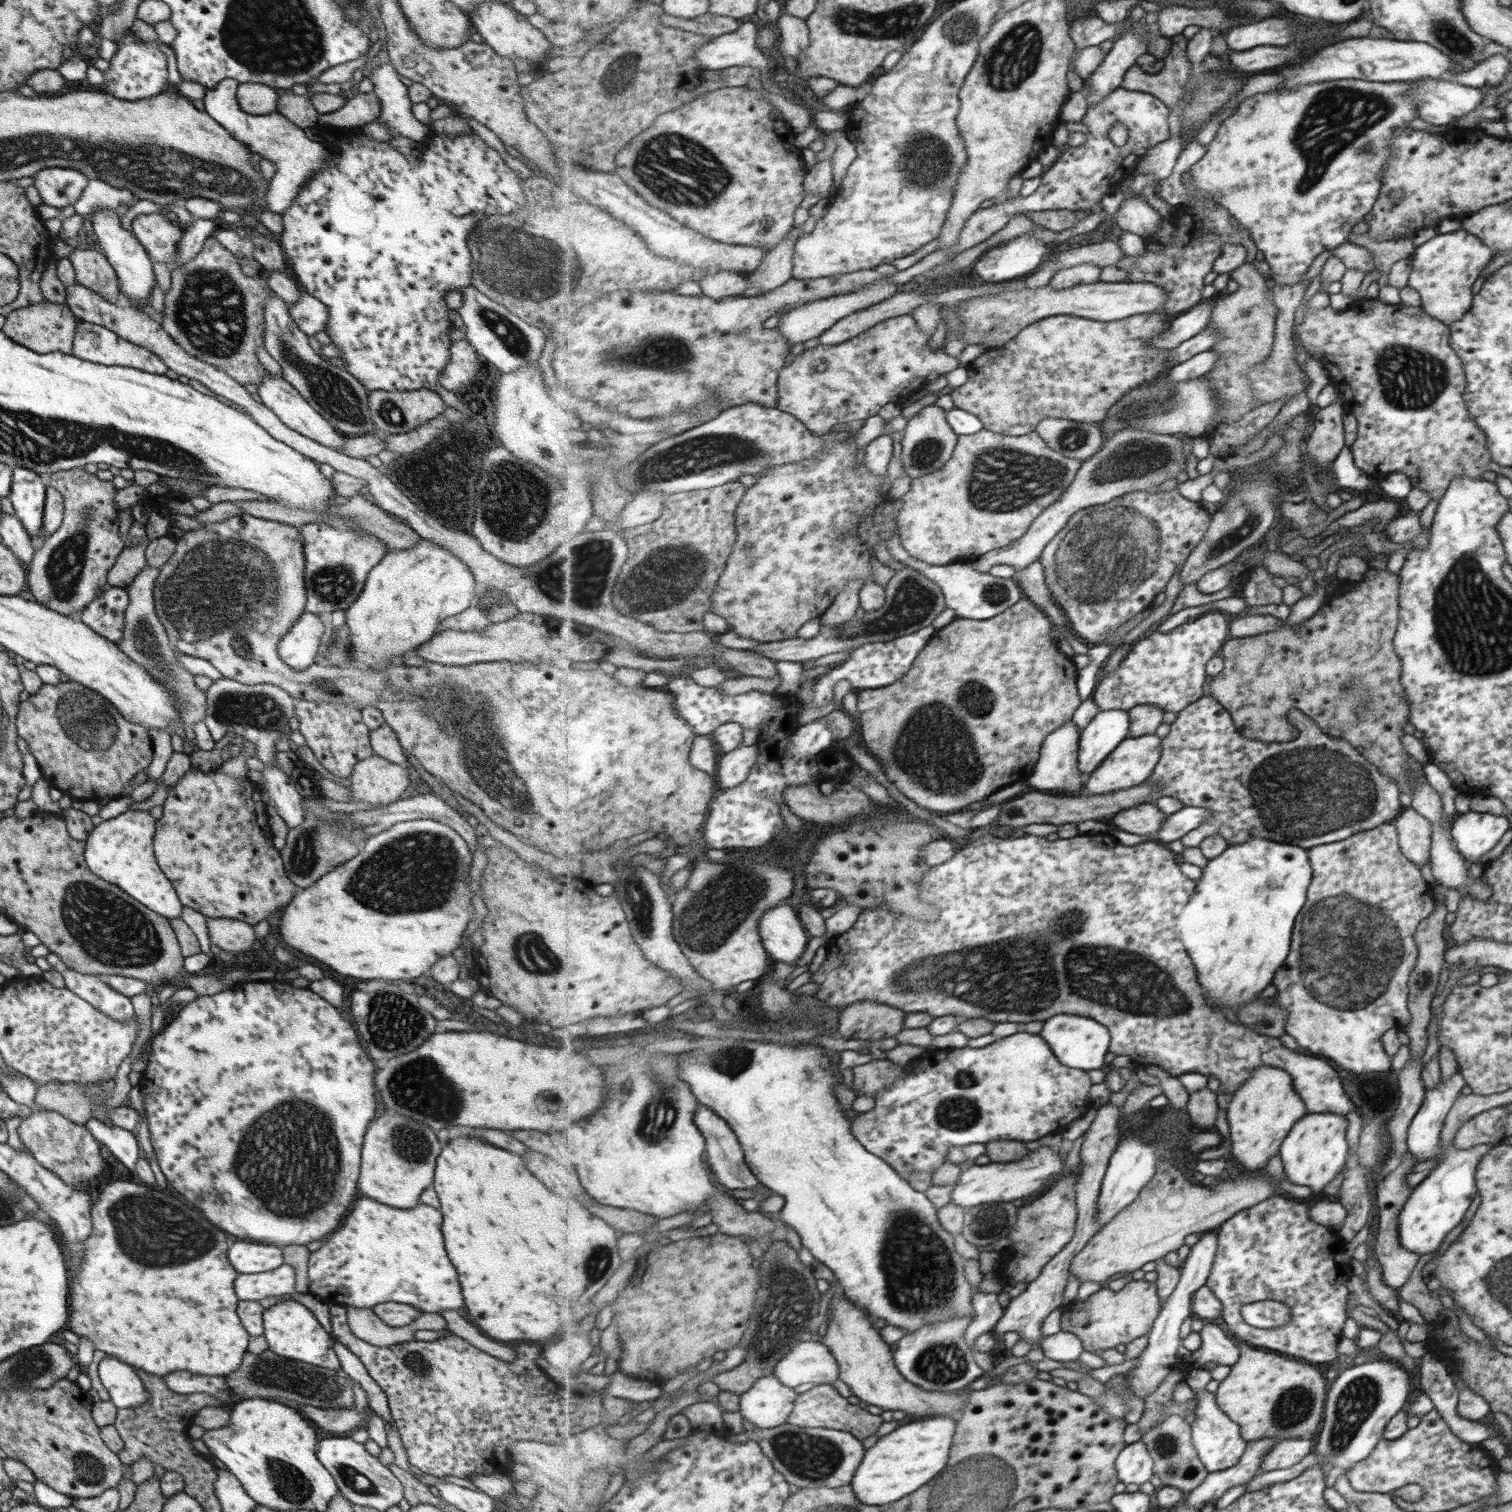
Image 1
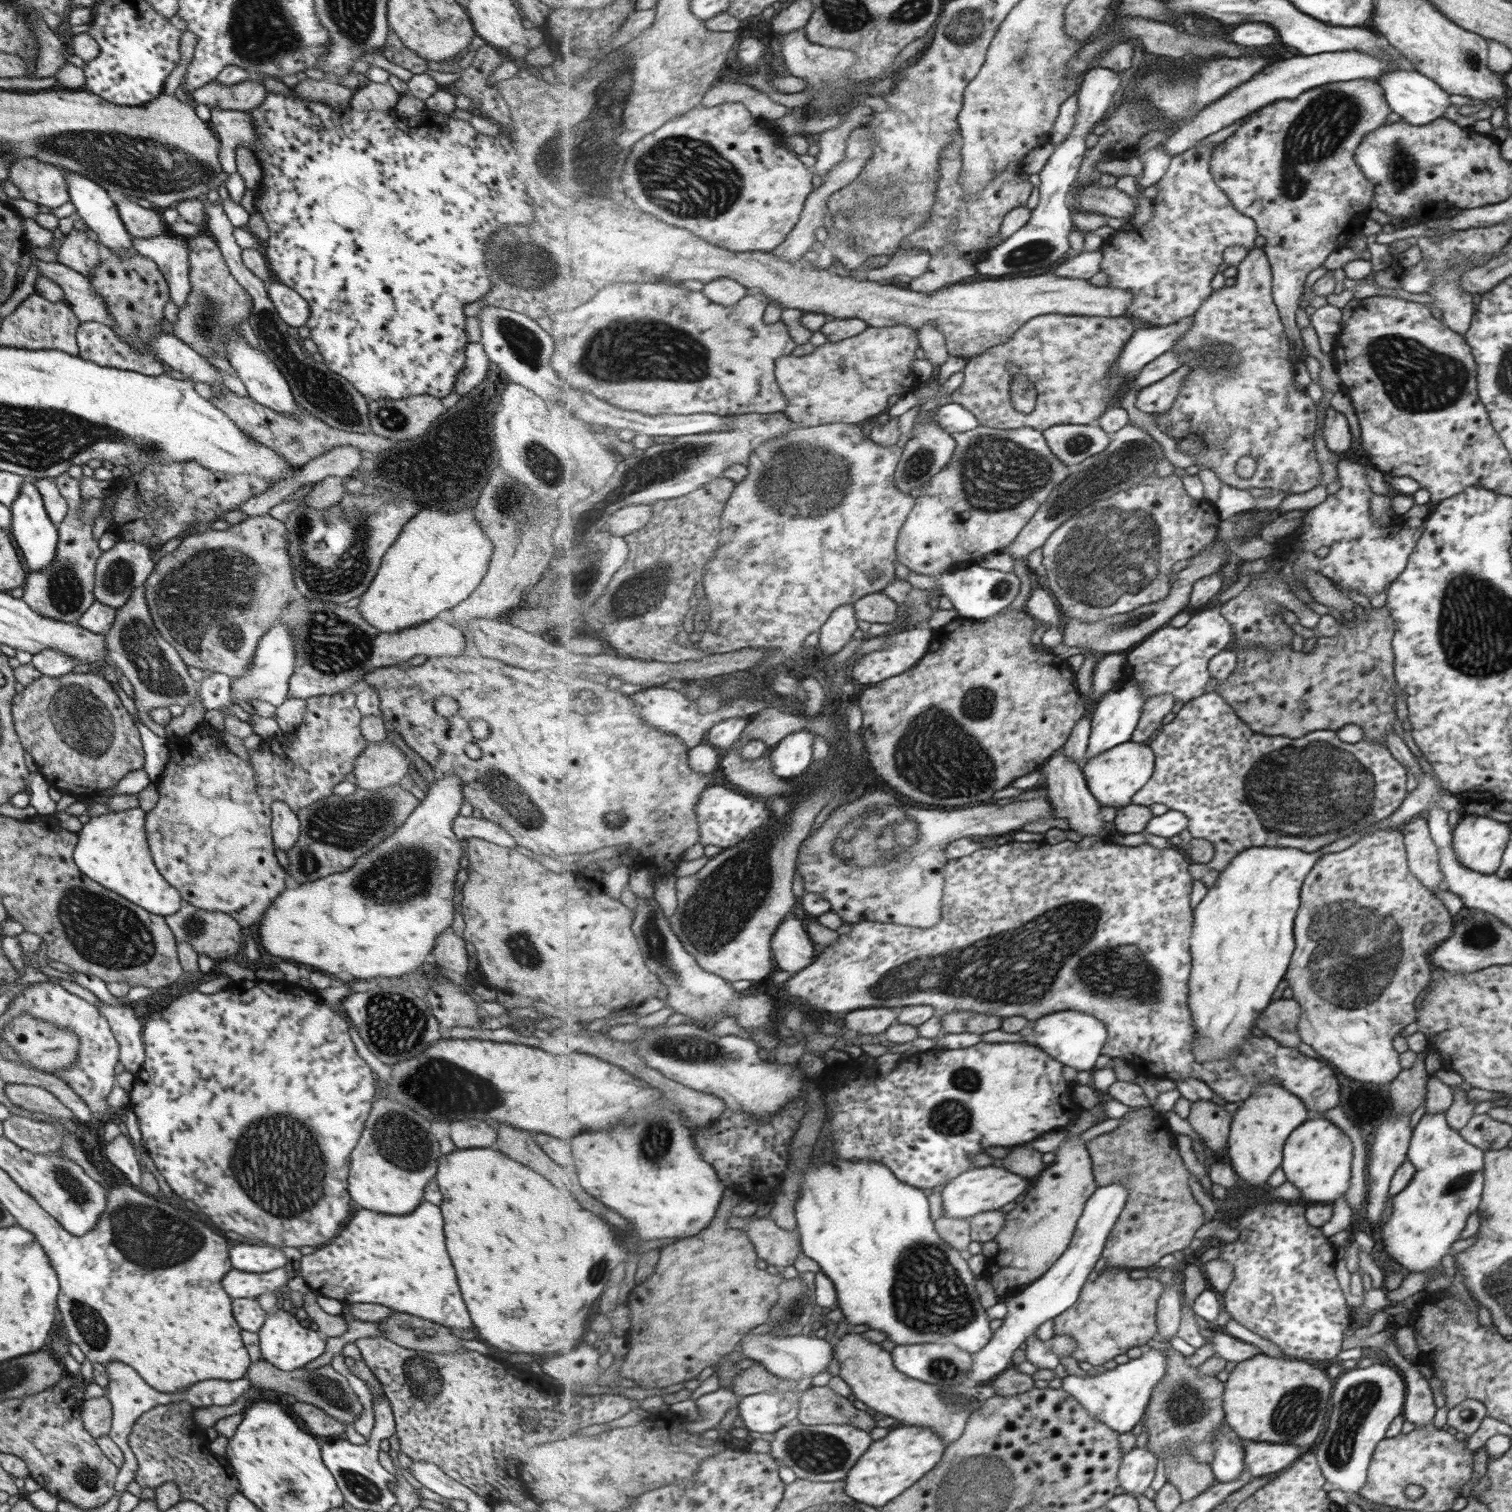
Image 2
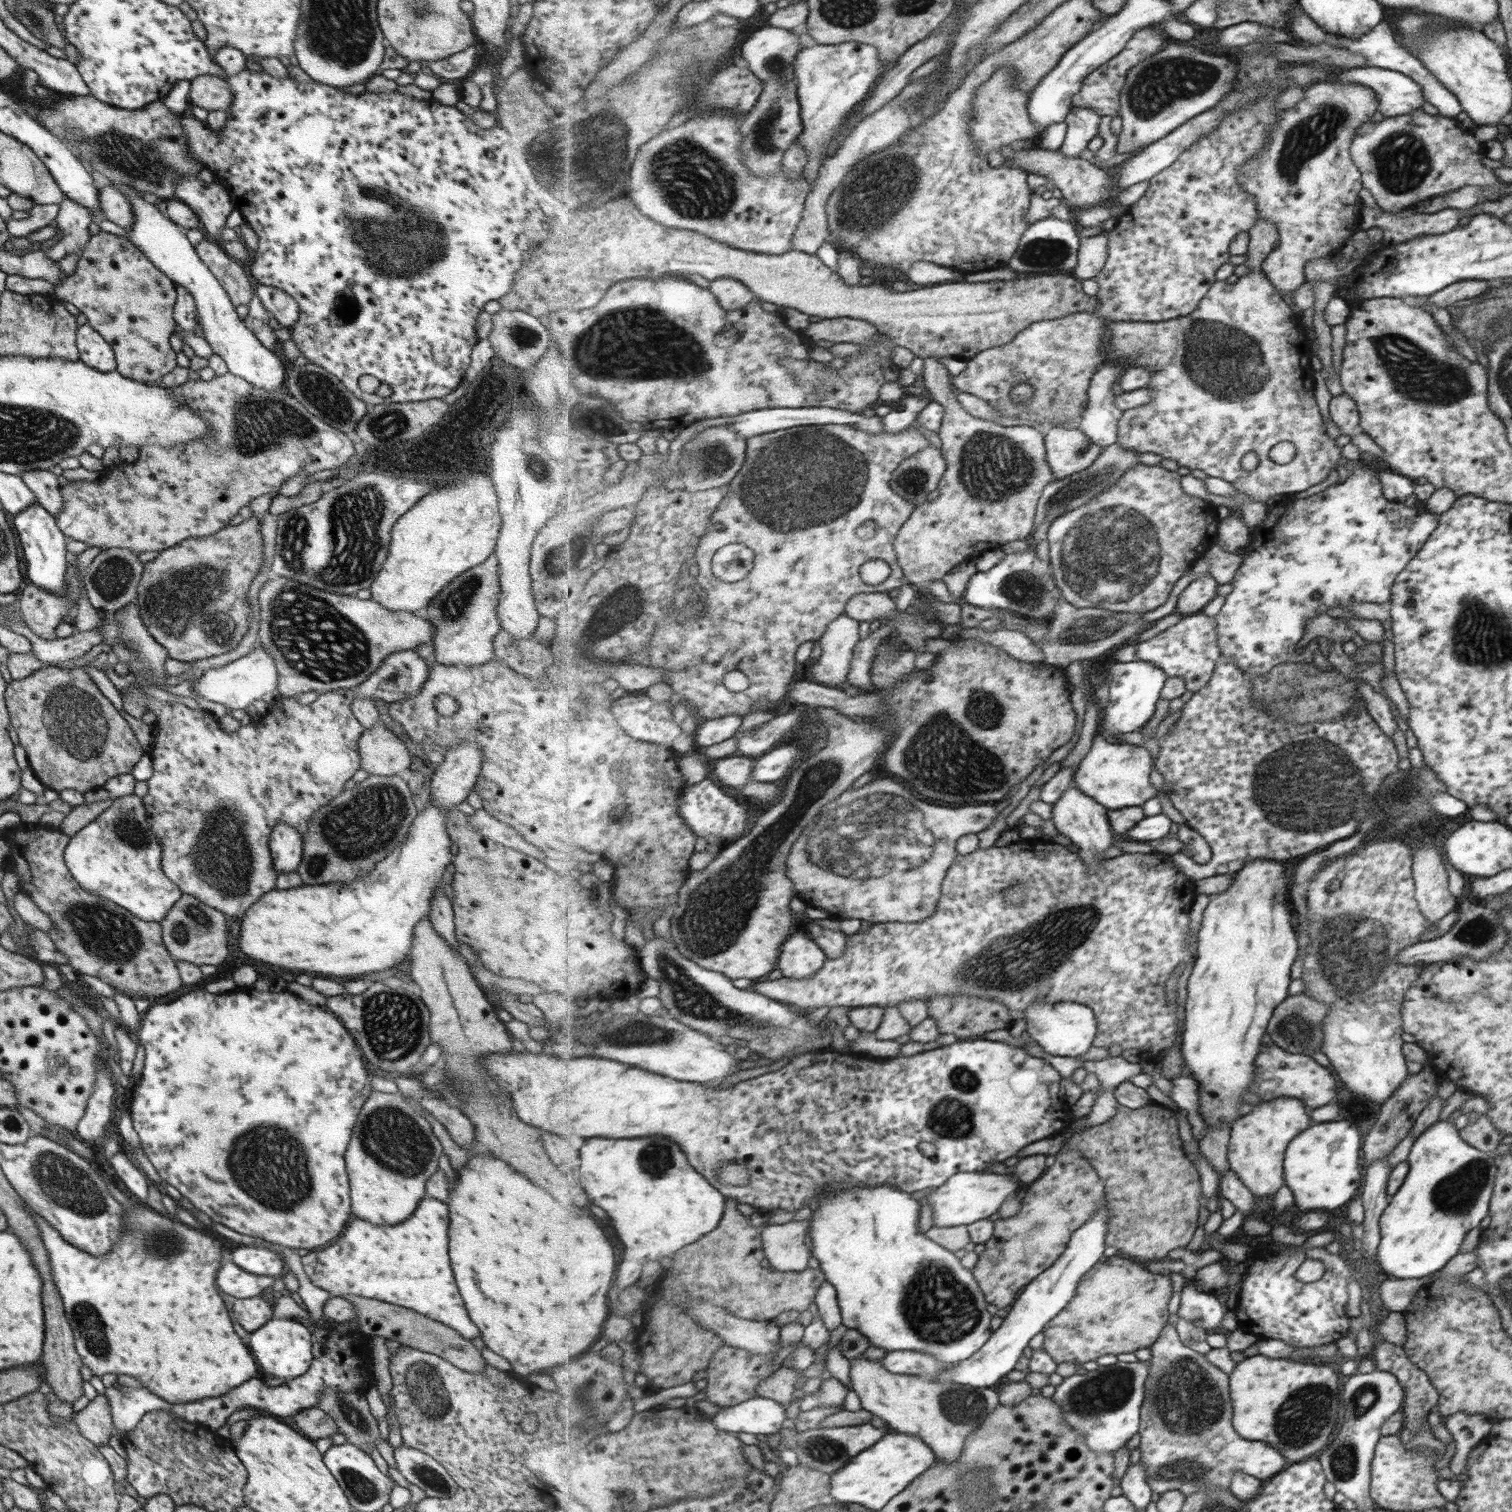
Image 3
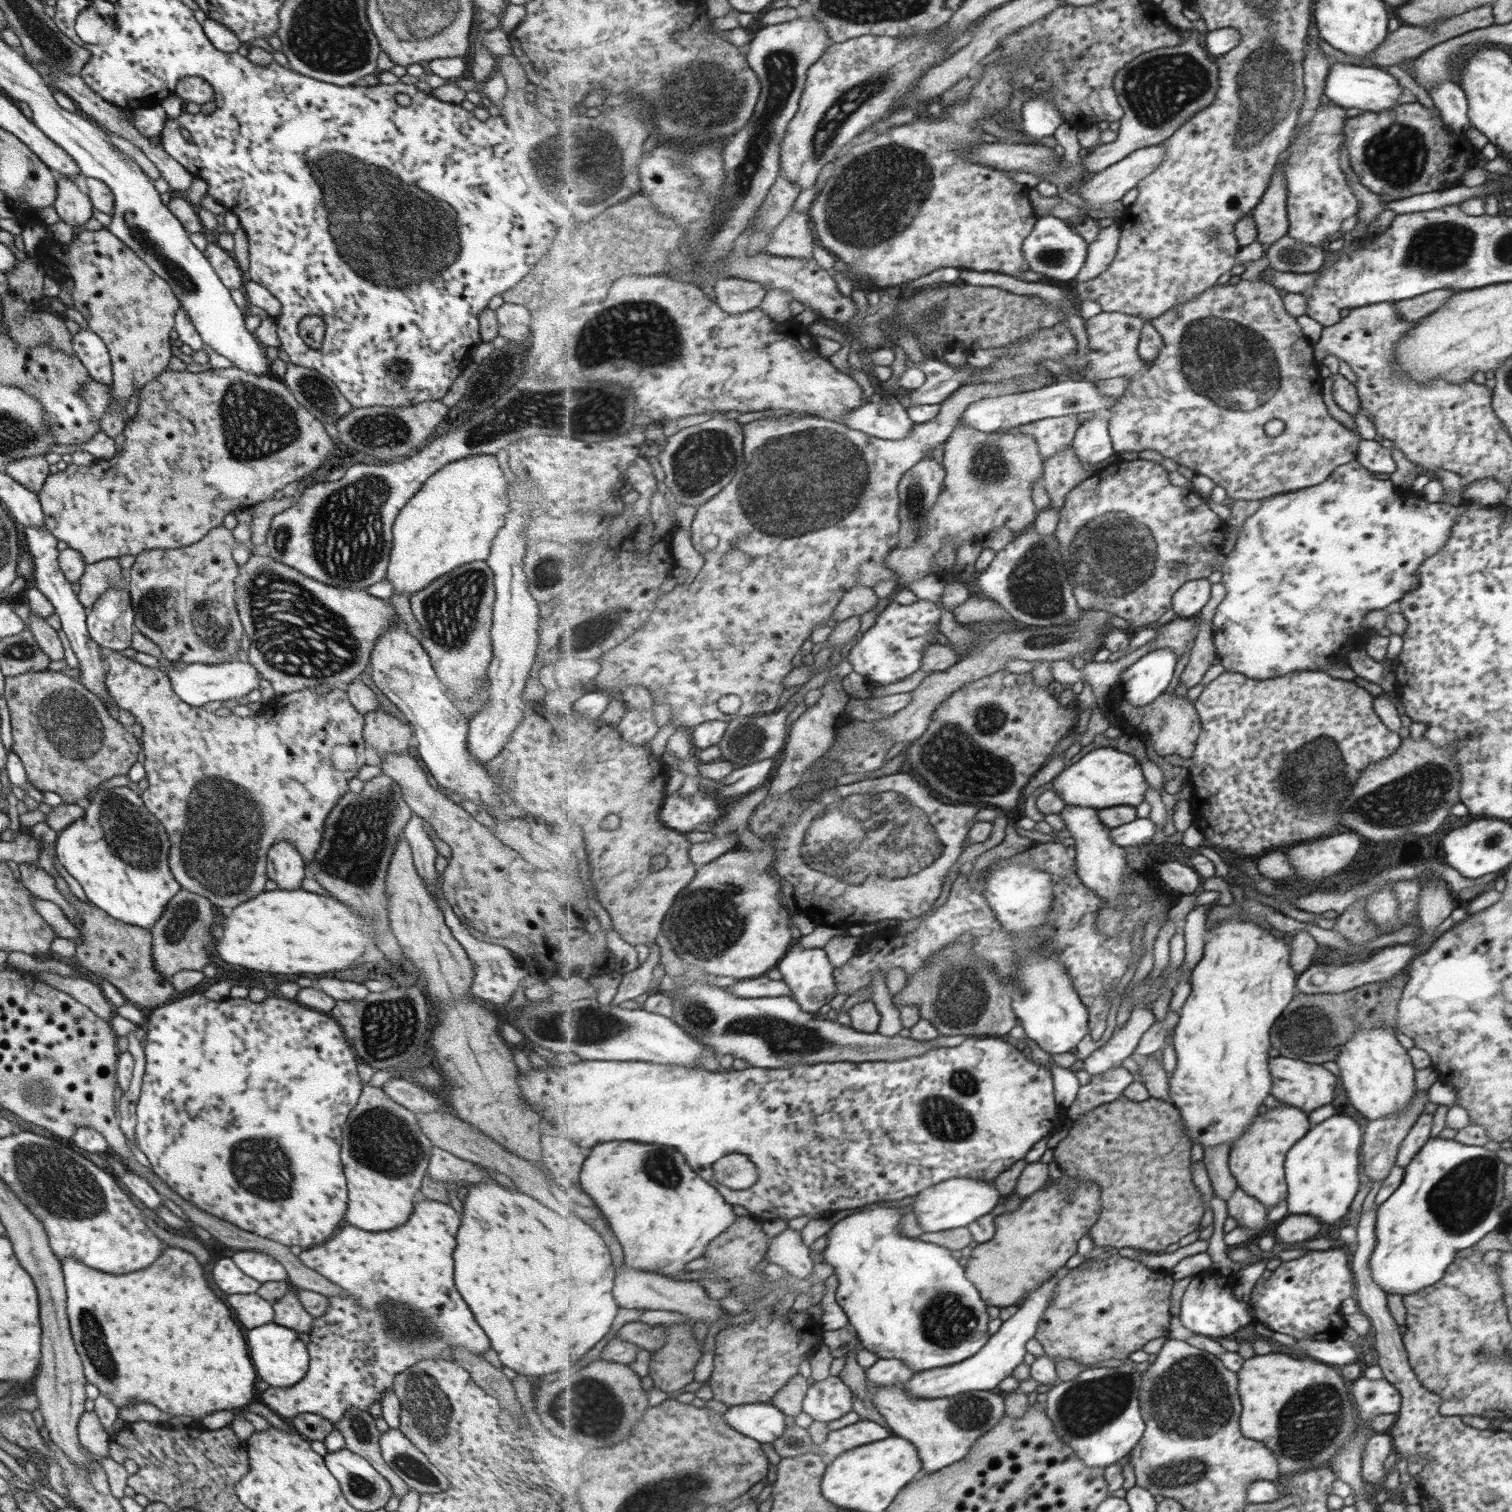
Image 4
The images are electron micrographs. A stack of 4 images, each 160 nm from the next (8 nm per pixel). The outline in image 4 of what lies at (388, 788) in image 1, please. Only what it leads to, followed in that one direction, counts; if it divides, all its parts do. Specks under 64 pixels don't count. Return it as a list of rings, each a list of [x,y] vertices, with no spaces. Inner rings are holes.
[[[378,709],[364,715],[363,738],[379,756],[407,752],[413,728]]]

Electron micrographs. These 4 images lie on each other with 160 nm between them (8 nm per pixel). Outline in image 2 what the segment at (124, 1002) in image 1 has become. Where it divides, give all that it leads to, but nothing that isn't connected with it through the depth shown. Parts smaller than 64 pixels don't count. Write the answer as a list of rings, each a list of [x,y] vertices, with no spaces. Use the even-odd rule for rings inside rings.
[[[99,1002],[99,1011],[109,1022],[110,1028],[120,1044],[119,1061],[128,1073],[138,1072],[145,1061],[145,1046],[140,1019],[128,1003],[117,1005]]]

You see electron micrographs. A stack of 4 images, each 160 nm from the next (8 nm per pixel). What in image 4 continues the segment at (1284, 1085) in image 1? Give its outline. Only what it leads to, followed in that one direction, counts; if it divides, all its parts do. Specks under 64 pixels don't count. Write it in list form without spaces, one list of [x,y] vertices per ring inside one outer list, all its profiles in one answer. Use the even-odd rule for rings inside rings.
[[[1281,1104],[1261,1113],[1260,1122],[1248,1130],[1248,1138],[1239,1138],[1229,1152],[1229,1169],[1238,1188],[1258,1200],[1267,1209],[1273,1208],[1286,1198],[1284,1182],[1284,1156],[1310,1128],[1308,1116],[1299,1108]]]

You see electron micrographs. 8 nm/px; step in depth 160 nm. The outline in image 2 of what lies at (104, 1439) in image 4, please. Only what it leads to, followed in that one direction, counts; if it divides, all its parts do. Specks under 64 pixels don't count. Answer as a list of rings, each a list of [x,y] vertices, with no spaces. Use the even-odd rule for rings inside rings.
[[[93,1397],[81,1403],[84,1428],[95,1438],[108,1435],[111,1429],[113,1410],[108,1397]]]

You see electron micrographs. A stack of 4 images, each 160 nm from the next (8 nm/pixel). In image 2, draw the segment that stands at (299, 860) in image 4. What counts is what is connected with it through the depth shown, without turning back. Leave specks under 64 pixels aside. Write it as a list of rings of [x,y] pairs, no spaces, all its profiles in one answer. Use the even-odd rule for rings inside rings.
[[[274,800],[271,804],[271,834],[275,848],[291,849],[300,836],[300,821],[289,804]]]

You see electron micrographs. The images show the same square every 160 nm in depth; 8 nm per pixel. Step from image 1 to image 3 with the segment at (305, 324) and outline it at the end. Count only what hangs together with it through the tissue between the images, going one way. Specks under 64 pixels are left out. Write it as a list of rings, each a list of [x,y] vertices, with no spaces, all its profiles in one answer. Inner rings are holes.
[[[255,285],[254,291],[260,298],[264,308],[275,315],[276,320],[283,327],[292,327],[300,320],[300,309],[294,298],[286,292],[270,286]]]

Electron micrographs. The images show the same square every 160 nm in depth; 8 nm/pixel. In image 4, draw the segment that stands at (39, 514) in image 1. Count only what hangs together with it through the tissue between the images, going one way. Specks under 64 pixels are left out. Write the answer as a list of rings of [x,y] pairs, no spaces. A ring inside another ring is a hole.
[[[24,526],[26,544],[30,554],[34,561],[34,586],[50,600],[52,606],[55,608],[55,614],[58,614],[61,620],[62,630],[68,637],[70,642],[70,648],[75,652],[78,660],[80,661],[80,682],[88,689],[92,691],[92,694],[96,694],[96,698],[100,698],[100,702],[104,702],[104,706],[108,708],[110,704],[110,692],[105,685],[105,672],[104,660],[100,658],[100,654],[104,651],[99,644],[96,644],[89,635],[87,626],[88,608],[85,607],[79,600],[77,595],[70,585],[70,581],[64,577],[64,573],[58,565],[58,556],[60,551],[56,547],[59,540],[51,533],[47,531],[47,528],[42,527],[29,527]]]

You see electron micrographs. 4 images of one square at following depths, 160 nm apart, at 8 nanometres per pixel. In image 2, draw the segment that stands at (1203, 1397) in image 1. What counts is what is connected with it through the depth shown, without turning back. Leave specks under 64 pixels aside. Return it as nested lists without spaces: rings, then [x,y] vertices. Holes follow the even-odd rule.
[[[1227,1424],[1216,1437],[1216,1461],[1212,1464],[1215,1474],[1222,1482],[1237,1481],[1246,1468],[1243,1452],[1245,1441],[1234,1434]]]

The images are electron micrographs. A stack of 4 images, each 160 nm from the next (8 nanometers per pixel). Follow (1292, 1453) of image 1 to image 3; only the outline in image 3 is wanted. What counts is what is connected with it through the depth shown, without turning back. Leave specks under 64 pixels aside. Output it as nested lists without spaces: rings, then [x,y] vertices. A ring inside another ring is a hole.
[[[1168,1324],[1163,1330],[1163,1336],[1151,1346],[1151,1350],[1153,1359],[1150,1362],[1153,1367],[1147,1382],[1140,1448],[1143,1453],[1141,1461],[1147,1466],[1149,1483],[1156,1493],[1163,1495],[1169,1490],[1178,1489],[1189,1497],[1202,1487],[1210,1487],[1213,1493],[1209,1498],[1208,1509],[1216,1509],[1222,1505],[1219,1494],[1230,1491],[1234,1474],[1244,1472],[1266,1481],[1287,1467],[1287,1460],[1275,1446],[1264,1441],[1248,1441],[1232,1428],[1230,1418],[1233,1418],[1234,1405],[1230,1395],[1228,1374],[1212,1362],[1208,1362],[1206,1355],[1188,1346],[1183,1341],[1178,1326]]]

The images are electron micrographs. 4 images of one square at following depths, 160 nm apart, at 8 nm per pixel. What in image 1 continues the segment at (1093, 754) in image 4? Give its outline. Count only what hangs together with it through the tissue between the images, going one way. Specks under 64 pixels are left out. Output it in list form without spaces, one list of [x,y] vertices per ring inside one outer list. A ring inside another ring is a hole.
[[[1148,734],[1140,738],[1127,738],[1111,757],[1100,766],[1099,770],[1092,773],[1086,780],[1086,791],[1092,795],[1105,795],[1118,793],[1121,790],[1134,789],[1144,785],[1156,772],[1156,768],[1163,761],[1163,738],[1156,734]]]

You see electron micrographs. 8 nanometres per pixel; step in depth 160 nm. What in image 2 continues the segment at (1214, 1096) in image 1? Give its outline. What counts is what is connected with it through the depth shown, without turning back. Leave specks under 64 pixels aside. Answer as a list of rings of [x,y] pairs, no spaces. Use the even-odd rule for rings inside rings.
[[[1201,1100],[1193,1103],[1192,1114],[1188,1120],[1200,1134],[1207,1151],[1216,1157],[1228,1148],[1229,1126],[1232,1119],[1233,1114],[1224,1106]]]

